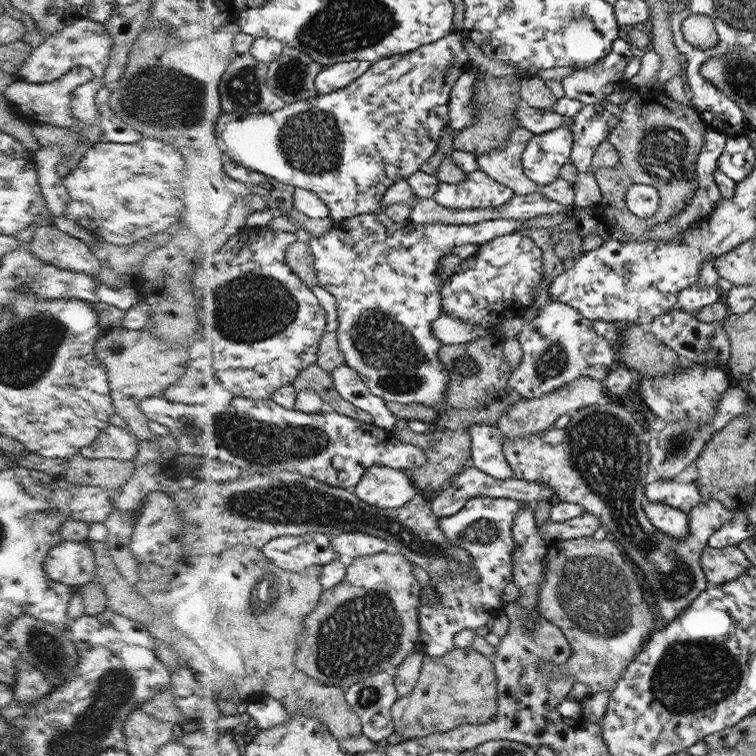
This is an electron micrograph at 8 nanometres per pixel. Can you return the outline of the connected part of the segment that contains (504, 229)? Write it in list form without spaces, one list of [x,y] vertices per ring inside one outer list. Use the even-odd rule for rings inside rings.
[[[376,212],[364,214],[335,223],[332,230],[310,241],[316,256],[316,270],[320,286],[329,290],[339,300],[340,326],[337,332],[347,364],[357,370],[374,394],[384,397],[388,402],[407,405],[426,405],[442,409],[441,415],[448,410],[449,390],[451,390],[452,371],[442,362],[441,348],[445,345],[436,338],[433,324],[444,313],[443,278],[440,264],[444,256],[452,254],[454,246],[462,244],[481,245],[505,234],[524,233],[527,228],[551,229],[557,224],[569,221],[572,214],[558,214],[533,219],[486,220],[478,224],[452,224],[430,222],[404,224],[395,222],[389,214]]]

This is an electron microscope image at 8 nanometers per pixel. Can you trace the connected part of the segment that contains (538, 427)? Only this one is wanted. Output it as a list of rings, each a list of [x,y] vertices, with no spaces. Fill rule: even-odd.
[[[589,376],[575,378],[570,385],[556,389],[550,394],[526,399],[525,401],[518,401],[513,406],[508,406],[508,411],[502,413],[498,418],[496,428],[501,432],[503,442],[506,439],[513,439],[514,437],[523,437],[524,435],[540,431],[548,431],[562,414],[570,414],[586,406],[597,404],[602,396],[605,396],[604,391],[603,383],[598,379],[590,378]]]

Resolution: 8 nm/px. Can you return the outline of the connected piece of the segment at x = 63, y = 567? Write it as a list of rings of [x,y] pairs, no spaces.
[[[88,540],[60,541],[48,551],[43,567],[52,580],[79,588],[95,577],[95,554]]]

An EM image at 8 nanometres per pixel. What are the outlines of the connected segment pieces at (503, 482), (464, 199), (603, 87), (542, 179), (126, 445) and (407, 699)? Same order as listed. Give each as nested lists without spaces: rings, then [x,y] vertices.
[[[472,465],[458,474],[450,485],[432,501],[433,510],[440,517],[447,517],[456,514],[467,500],[474,497],[511,498],[533,505],[535,501],[548,497],[555,500],[555,492],[549,486],[539,482],[514,478],[497,479]]]
[[[480,170],[468,173],[465,179],[456,185],[441,182],[438,193],[433,196],[436,202],[453,209],[487,209],[500,207],[516,196],[514,191]]]
[[[616,38],[612,54],[592,66],[575,70],[561,81],[565,94],[588,105],[602,101],[608,94],[625,90],[628,86],[625,70],[635,54],[629,40]]]
[[[570,127],[534,136],[523,153],[523,171],[538,186],[552,184],[559,177],[562,167],[569,162],[572,144],[574,137]]]
[[[111,423],[100,431],[90,446],[79,450],[82,456],[91,459],[114,458],[130,460],[139,451],[139,438],[130,429],[114,426]]]
[[[472,647],[454,648],[448,656],[426,654],[420,684],[408,696],[401,696],[394,705],[397,732],[408,742],[436,734],[448,734],[457,726],[468,723],[484,724],[495,718],[499,710],[496,674],[490,658]]]

